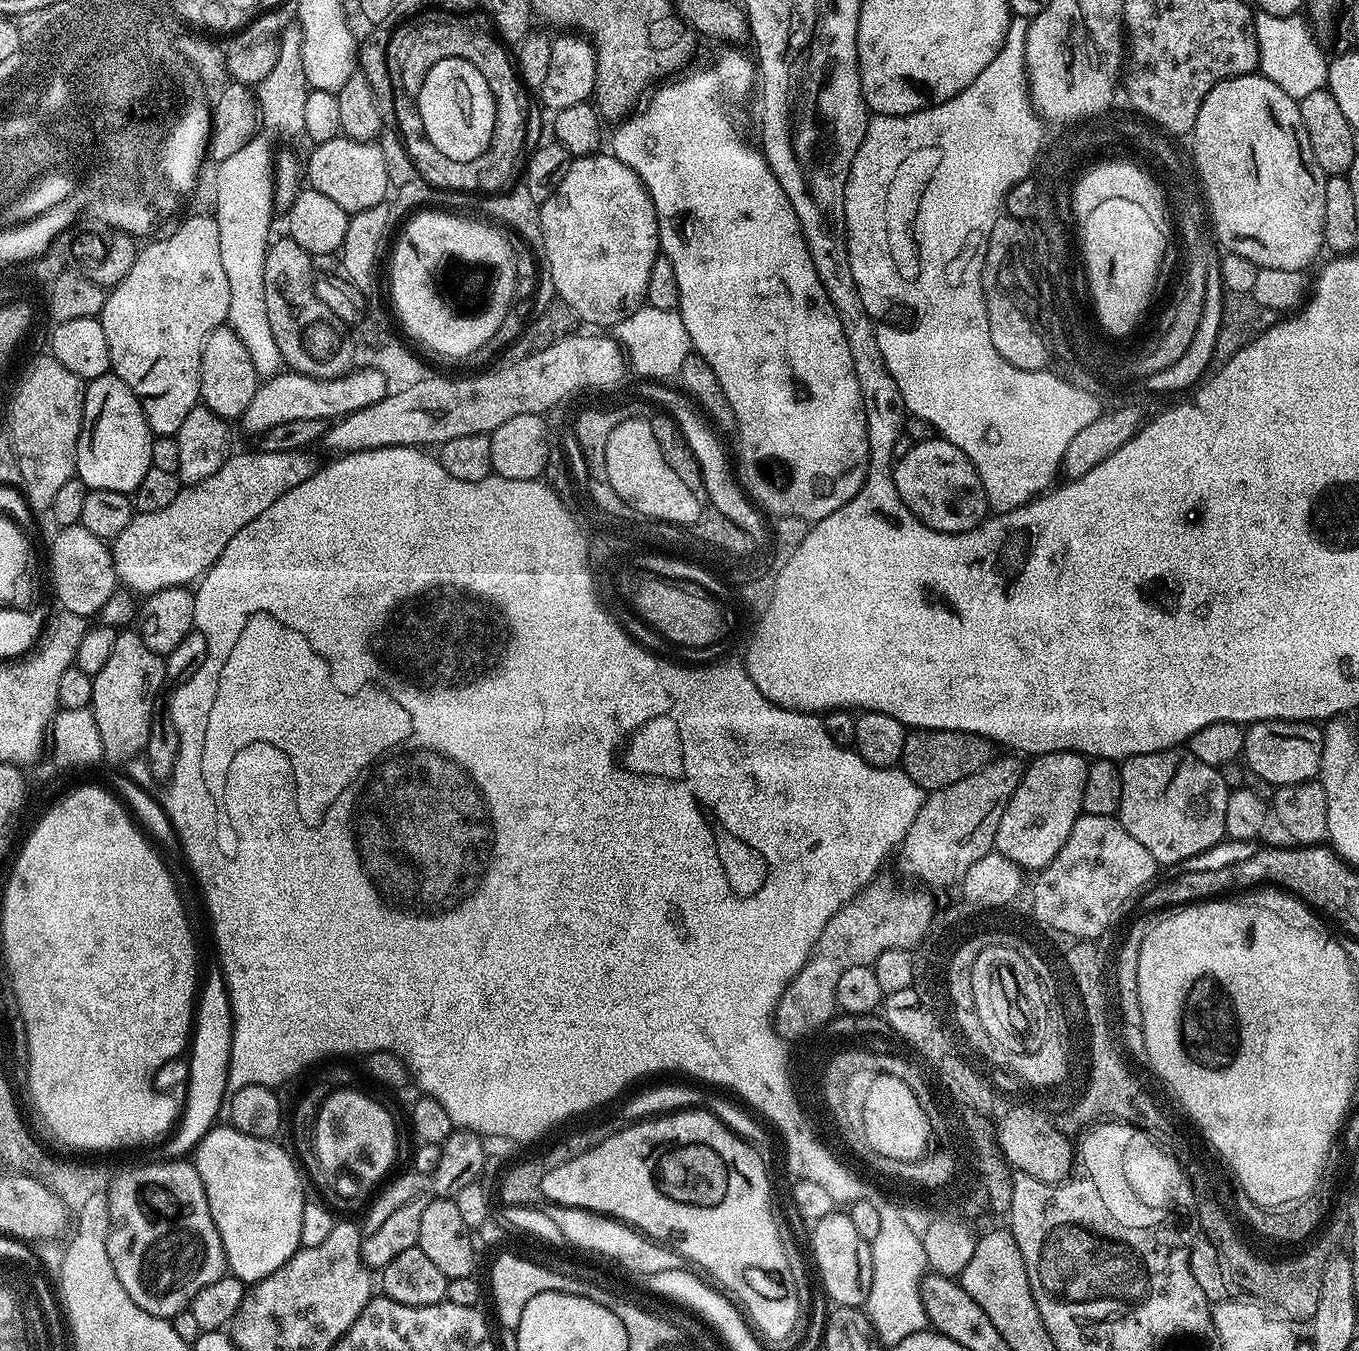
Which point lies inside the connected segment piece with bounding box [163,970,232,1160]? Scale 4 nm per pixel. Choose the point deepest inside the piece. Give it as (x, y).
(211, 1041)

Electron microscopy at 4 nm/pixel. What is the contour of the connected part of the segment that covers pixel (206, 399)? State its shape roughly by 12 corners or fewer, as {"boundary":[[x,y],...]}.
{"boundary":[[231,326],[206,338],[200,400],[239,421],[258,373]]}

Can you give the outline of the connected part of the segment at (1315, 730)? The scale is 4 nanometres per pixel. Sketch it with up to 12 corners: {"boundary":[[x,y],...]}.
{"boundary":[[1312,722],[1247,725],[1243,763],[1271,786],[1319,777]]}

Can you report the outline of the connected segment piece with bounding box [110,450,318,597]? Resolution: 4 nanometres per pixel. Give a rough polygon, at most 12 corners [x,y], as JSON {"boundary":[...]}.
{"boundary":[[298,452],[233,453],[110,544],[151,596],[200,577],[238,530],[316,473]]}

